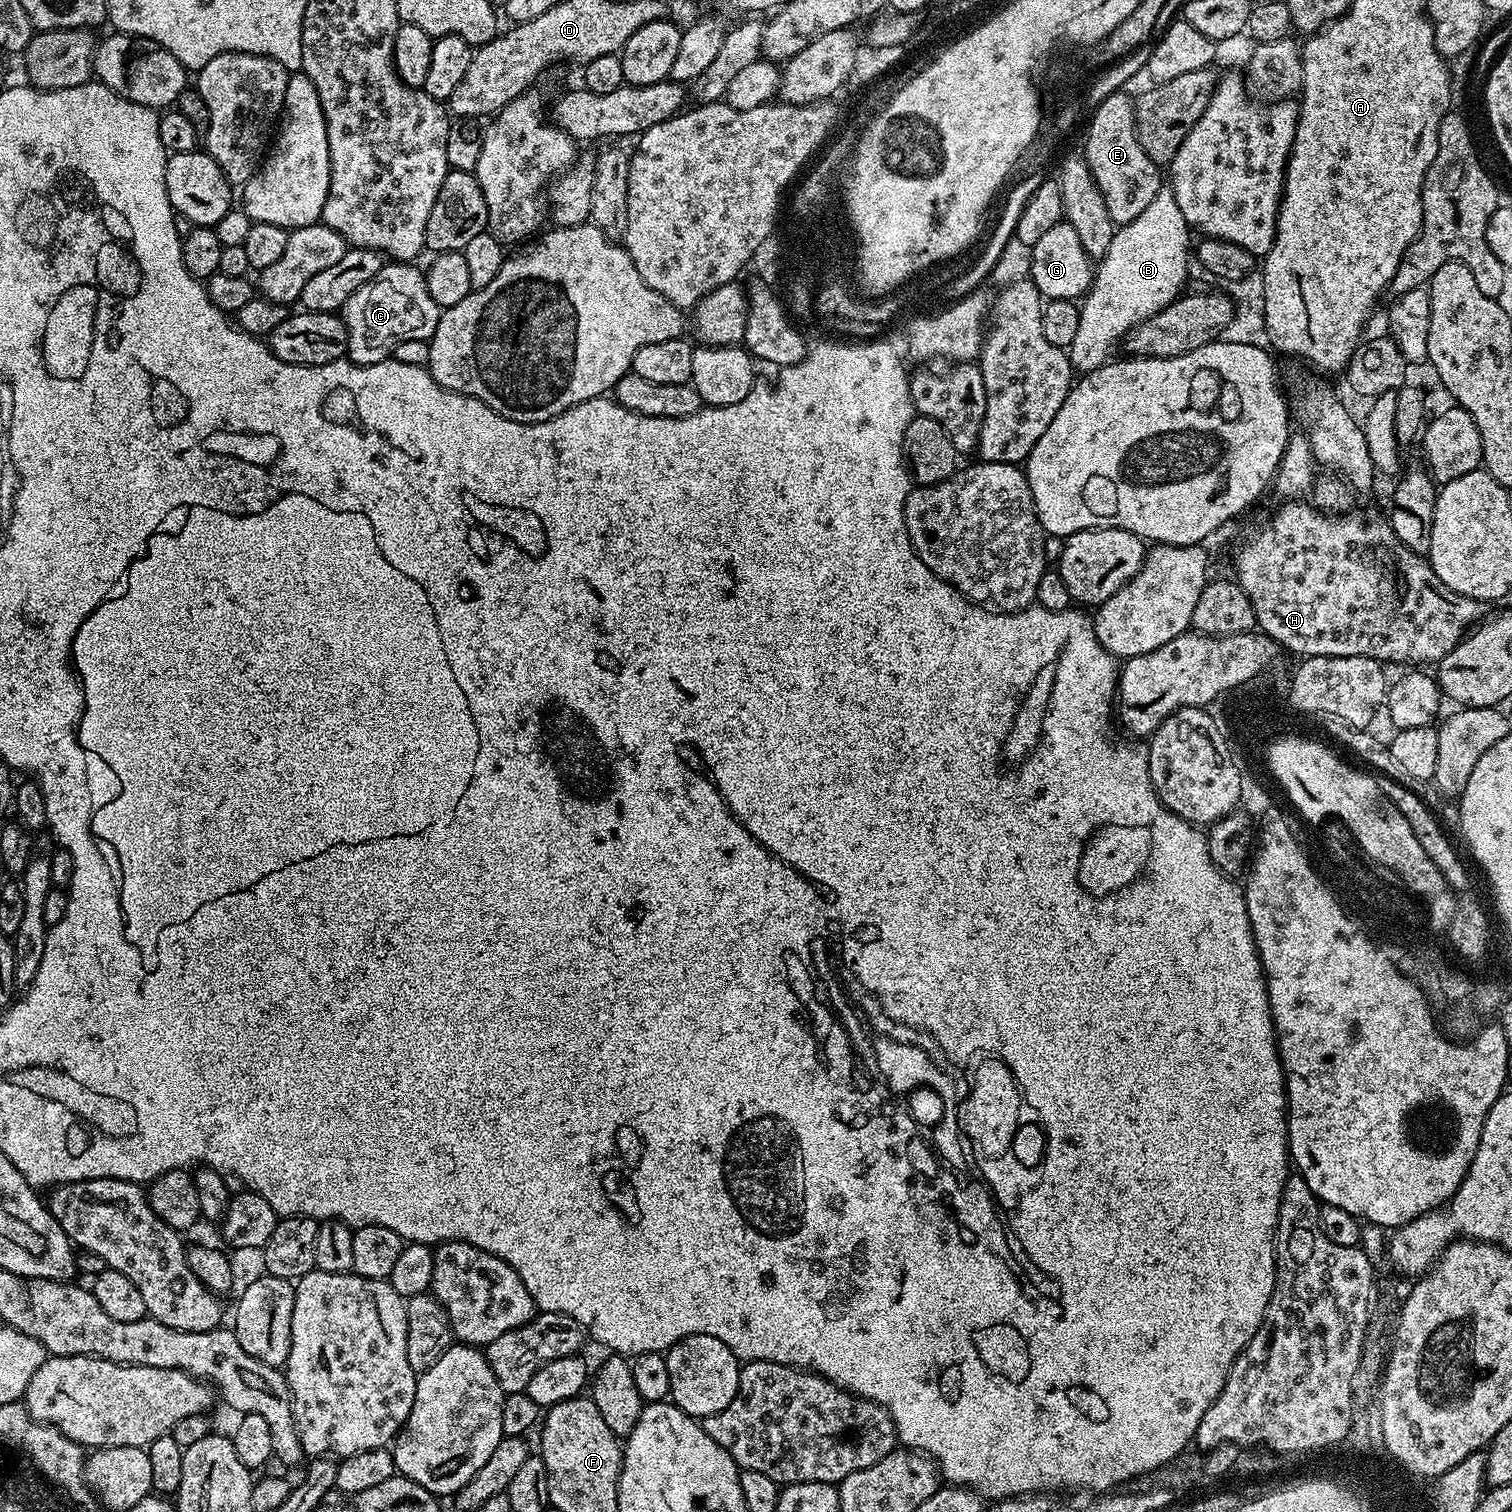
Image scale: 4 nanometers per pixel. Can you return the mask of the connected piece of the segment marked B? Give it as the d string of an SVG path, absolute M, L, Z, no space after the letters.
M1168 186L1160 187L1158 194L1154 194L1154 202L1150 202L1150 206L1146 206L1146 210L1142 210L1142 214L1134 218L1134 222L1117 227L1110 242L1110 250L1106 250L1104 257L1095 265L1092 287L1079 305L1078 331L1074 342L1066 350L1068 361L1077 373L1092 372L1109 363L1113 355L1111 352L1118 348L1131 328L1137 328L1139 324L1180 299L1185 291L1184 283L1188 280L1188 268L1184 265L1184 232L1186 233L1186 225L1182 210L1178 210L1178 202L1174 202L1174 194Z

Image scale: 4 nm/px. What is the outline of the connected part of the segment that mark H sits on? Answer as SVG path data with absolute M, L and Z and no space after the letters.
M1284 502L1280 509L1241 546L1236 552L1236 573L1234 573L1235 579L1240 585L1240 589L1246 594L1246 598L1250 598L1250 606L1254 606L1254 614L1256 615L1256 628L1263 632L1265 636L1269 636L1271 640L1276 641L1277 645L1281 649L1289 648L1292 652L1297 652L1297 657L1307 658L1309 656L1365 656L1366 658L1374 658L1383 662L1385 665L1391 666L1391 664L1408 664L1404 666L1428 666L1424 664L1435 665L1443 656L1450 654L1450 650L1454 650L1454 646L1458 646L1460 641L1464 639L1466 633L1473 626L1479 625L1481 621L1485 619L1486 608L1485 601L1482 600L1471 600L1466 598L1462 594L1458 594L1454 590L1450 590L1450 586L1446 586L1446 582L1442 582L1442 578L1438 578L1438 574L1434 574L1431 564L1428 563L1427 559L1421 553L1410 550L1409 548L1403 548L1398 542L1398 538L1394 534L1394 530L1388 524L1387 519L1380 518L1380 520L1367 520L1364 516L1352 516L1353 514L1336 514L1328 515L1323 512L1316 511L1312 507L1311 503L1308 502Z

